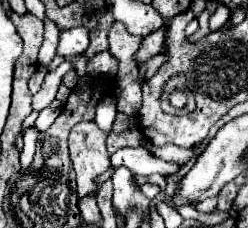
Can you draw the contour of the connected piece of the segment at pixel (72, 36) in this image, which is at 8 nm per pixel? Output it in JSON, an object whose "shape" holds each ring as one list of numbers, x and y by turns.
{"shape":[[74,27,74,29,62,31,60,43,58,43,58,55,64,55,64,57,82,55,88,49,88,35,90,31,86,27]]}

